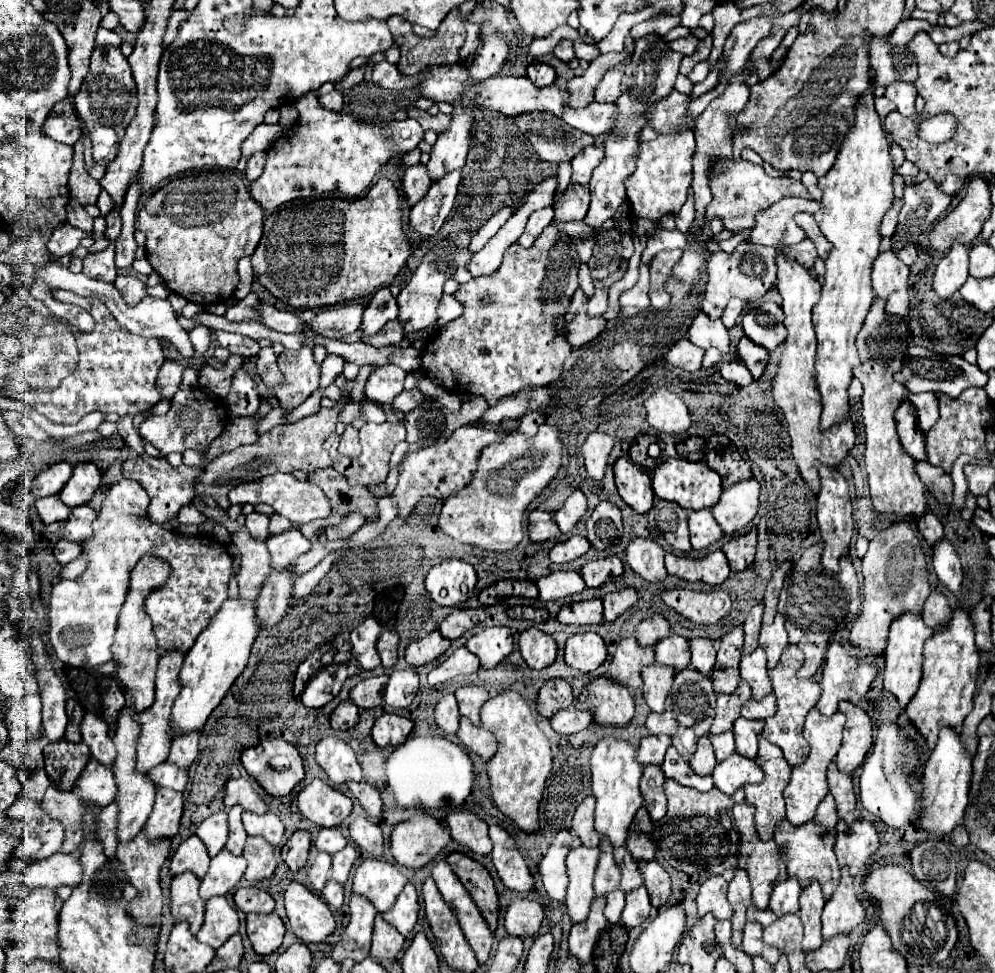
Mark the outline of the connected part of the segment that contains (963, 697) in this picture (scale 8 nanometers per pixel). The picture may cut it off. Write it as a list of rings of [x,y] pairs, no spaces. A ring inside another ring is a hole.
[[[953,610],[951,626],[941,632],[933,634],[931,640],[925,644],[925,662],[923,662],[923,678],[917,694],[907,704],[905,714],[909,722],[921,732],[925,740],[926,751],[930,753],[937,744],[937,734],[941,728],[951,728],[955,732],[961,730],[965,716],[973,708],[973,694],[975,694],[975,680],[979,668],[979,652],[973,640],[973,626],[969,620],[967,610]]]

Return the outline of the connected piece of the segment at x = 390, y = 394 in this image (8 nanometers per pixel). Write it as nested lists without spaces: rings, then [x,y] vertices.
[[[395,364],[379,366],[371,372],[367,380],[365,396],[375,402],[391,404],[393,398],[403,392],[403,380],[405,380],[405,372],[399,366]]]

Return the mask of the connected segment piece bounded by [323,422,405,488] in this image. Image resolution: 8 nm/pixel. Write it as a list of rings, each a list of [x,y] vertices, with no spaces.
[[[367,422],[361,430],[359,430],[359,438],[361,438],[361,446],[363,446],[363,452],[357,456],[357,458],[347,458],[343,454],[337,452],[339,448],[339,436],[337,434],[331,434],[323,448],[329,452],[329,456],[333,458],[333,468],[343,474],[349,482],[349,486],[373,486],[373,484],[381,484],[385,482],[387,478],[387,472],[389,472],[389,456],[395,448],[397,442],[405,440],[405,426],[401,422],[393,424],[393,422],[385,422],[385,424],[373,424],[373,422]]]

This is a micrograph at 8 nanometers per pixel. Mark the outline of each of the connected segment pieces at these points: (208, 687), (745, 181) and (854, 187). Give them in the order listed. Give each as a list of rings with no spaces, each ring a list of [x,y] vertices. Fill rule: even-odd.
[[[225,600],[223,608],[215,614],[215,620],[211,620],[211,624],[197,636],[191,652],[185,656],[179,672],[181,692],[175,698],[169,718],[171,738],[191,734],[205,726],[211,712],[219,706],[235,678],[243,672],[257,632],[259,626],[255,624],[255,604],[243,600]]]
[[[721,160],[719,164],[715,164],[711,170],[711,190],[713,190],[713,202],[707,206],[707,220],[719,216],[723,220],[723,226],[733,234],[753,228],[755,216],[767,210],[771,204],[779,202],[781,198],[787,196],[811,198],[807,188],[799,180],[771,178],[763,172],[761,166],[755,166],[747,160]]]
[[[869,86],[855,104],[855,124],[847,130],[843,146],[839,148],[833,168],[827,172],[827,176],[819,178],[819,188],[821,188],[823,196],[821,196],[821,208],[813,214],[823,236],[833,244],[833,250],[831,250],[829,258],[825,260],[827,272],[825,272],[825,282],[823,282],[823,290],[821,290],[821,300],[813,308],[813,324],[815,324],[815,332],[817,332],[815,370],[817,370],[817,388],[821,392],[821,404],[823,404],[821,426],[819,426],[821,432],[825,428],[841,424],[851,410],[847,388],[853,380],[853,366],[859,364],[855,336],[861,330],[865,316],[867,316],[867,312],[873,304],[873,298],[875,298],[873,288],[871,288],[871,266],[873,266],[875,258],[879,256],[879,242],[881,242],[879,224],[881,224],[885,212],[893,204],[891,178],[895,172],[893,172],[893,158],[889,152],[891,142],[881,126],[881,118],[875,112],[873,100],[875,100],[873,86]]]

